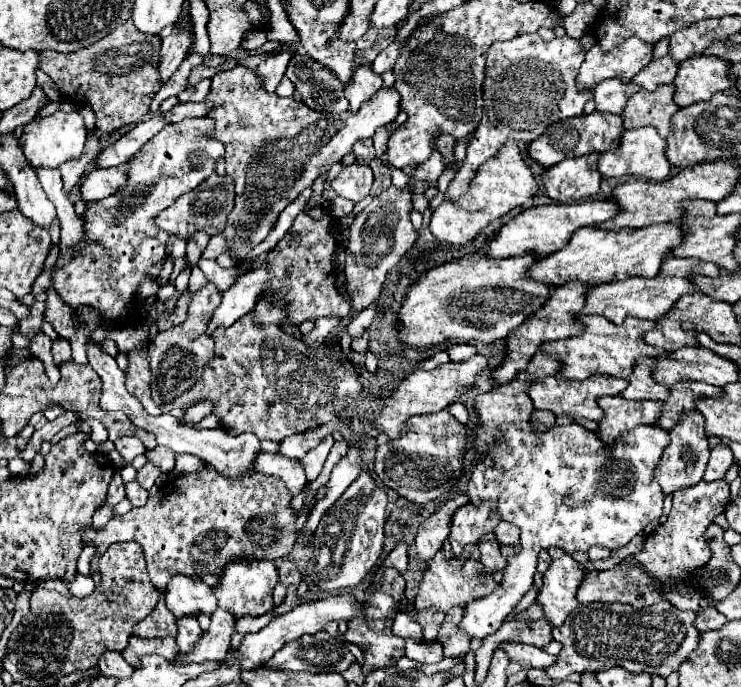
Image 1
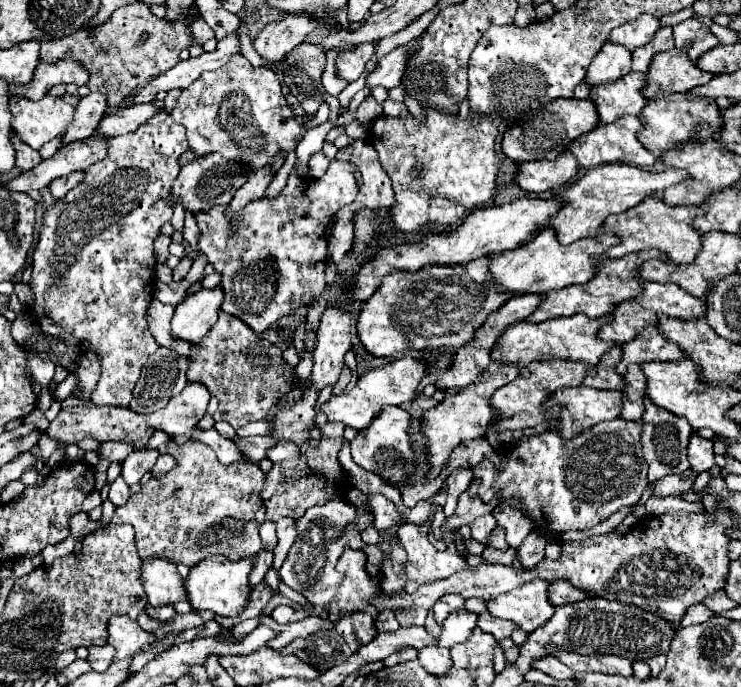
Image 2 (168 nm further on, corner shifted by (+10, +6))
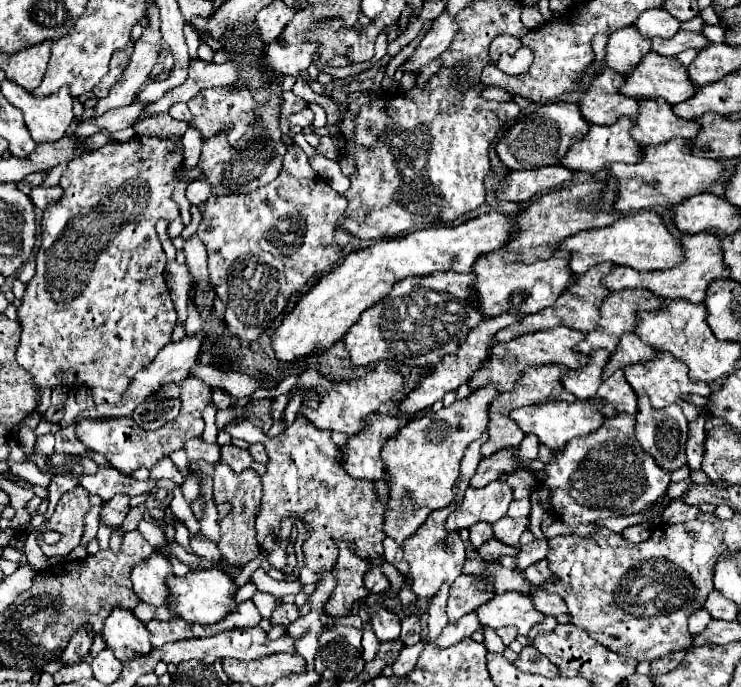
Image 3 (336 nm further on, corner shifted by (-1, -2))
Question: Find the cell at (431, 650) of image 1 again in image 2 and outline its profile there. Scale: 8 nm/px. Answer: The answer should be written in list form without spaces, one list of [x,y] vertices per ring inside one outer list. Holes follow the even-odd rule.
[[[401,648],[401,650],[393,652],[393,656],[385,658],[383,664],[385,664],[385,666],[393,666],[393,664],[409,662],[409,660],[415,660],[415,658],[417,658],[417,650],[415,650],[415,648]]]

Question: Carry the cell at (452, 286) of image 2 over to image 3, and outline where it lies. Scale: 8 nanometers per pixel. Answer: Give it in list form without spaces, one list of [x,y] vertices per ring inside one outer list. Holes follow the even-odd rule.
[[[434,272],[396,282],[392,292],[364,310],[360,320],[344,334],[352,364],[370,366],[382,360],[394,360],[410,366],[434,366],[444,356],[456,352],[464,336],[486,320],[480,312],[480,304],[476,304],[474,282],[474,272]]]

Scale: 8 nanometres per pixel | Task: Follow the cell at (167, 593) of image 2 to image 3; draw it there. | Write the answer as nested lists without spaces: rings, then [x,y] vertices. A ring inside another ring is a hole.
[[[154,552],[150,558],[134,566],[130,580],[134,584],[134,592],[142,602],[148,602],[152,606],[168,606],[168,584],[166,576],[172,576],[172,564],[166,556],[160,556],[160,552]]]

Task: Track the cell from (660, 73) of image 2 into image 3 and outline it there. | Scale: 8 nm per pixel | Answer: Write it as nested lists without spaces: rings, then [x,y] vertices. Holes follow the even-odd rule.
[[[648,52],[638,68],[626,76],[620,92],[638,100],[664,98],[668,104],[678,104],[690,100],[696,94],[696,86],[688,78],[686,66],[676,58]]]

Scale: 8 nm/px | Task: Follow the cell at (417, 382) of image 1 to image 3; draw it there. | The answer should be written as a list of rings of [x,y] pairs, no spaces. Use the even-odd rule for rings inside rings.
[[[380,362],[374,368],[374,372],[366,374],[364,378],[344,380],[336,388],[338,390],[330,390],[322,396],[322,402],[316,410],[302,406],[298,414],[304,414],[320,430],[336,430],[336,432],[346,432],[350,436],[356,436],[356,432],[360,432],[360,428],[364,428],[364,420],[368,420],[368,416],[372,412],[378,412],[380,406],[384,406],[386,402],[392,400],[392,396],[396,396],[404,390],[404,376],[398,370]]]

